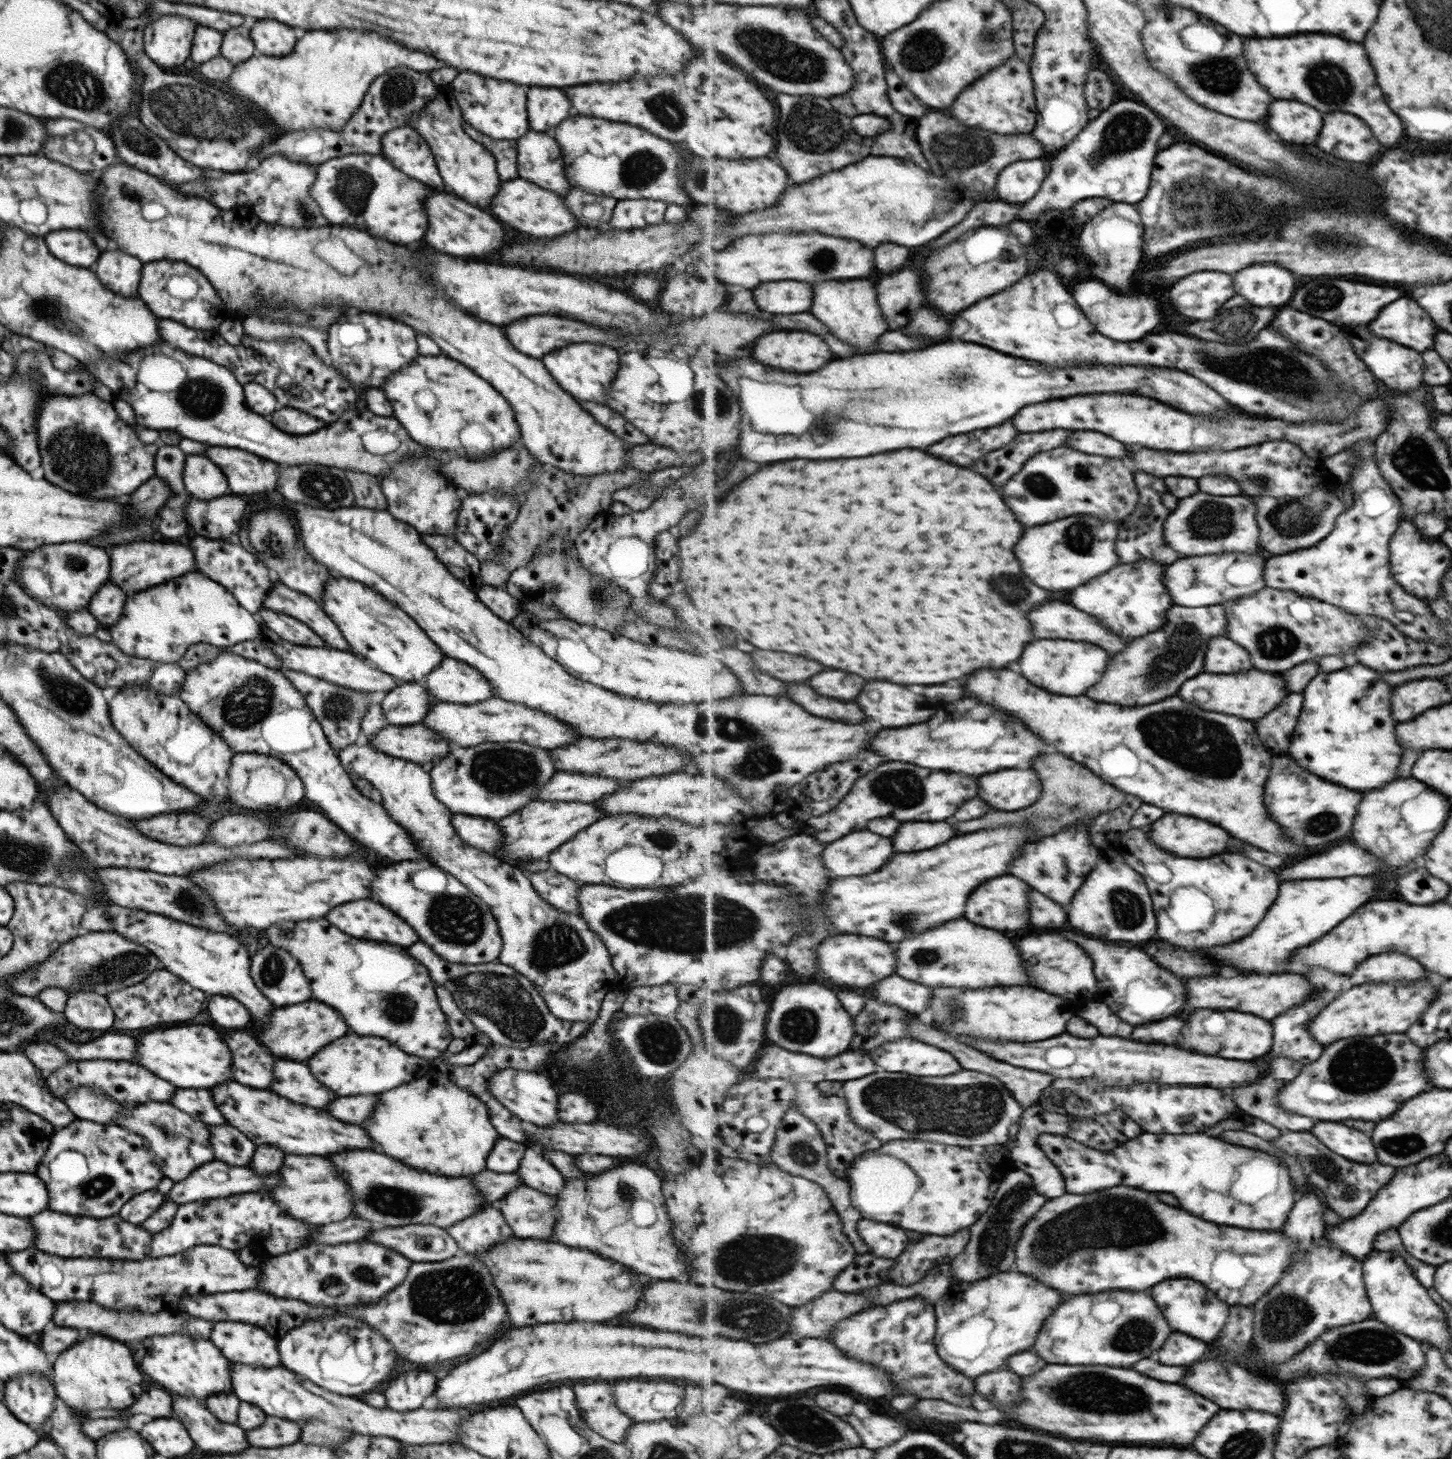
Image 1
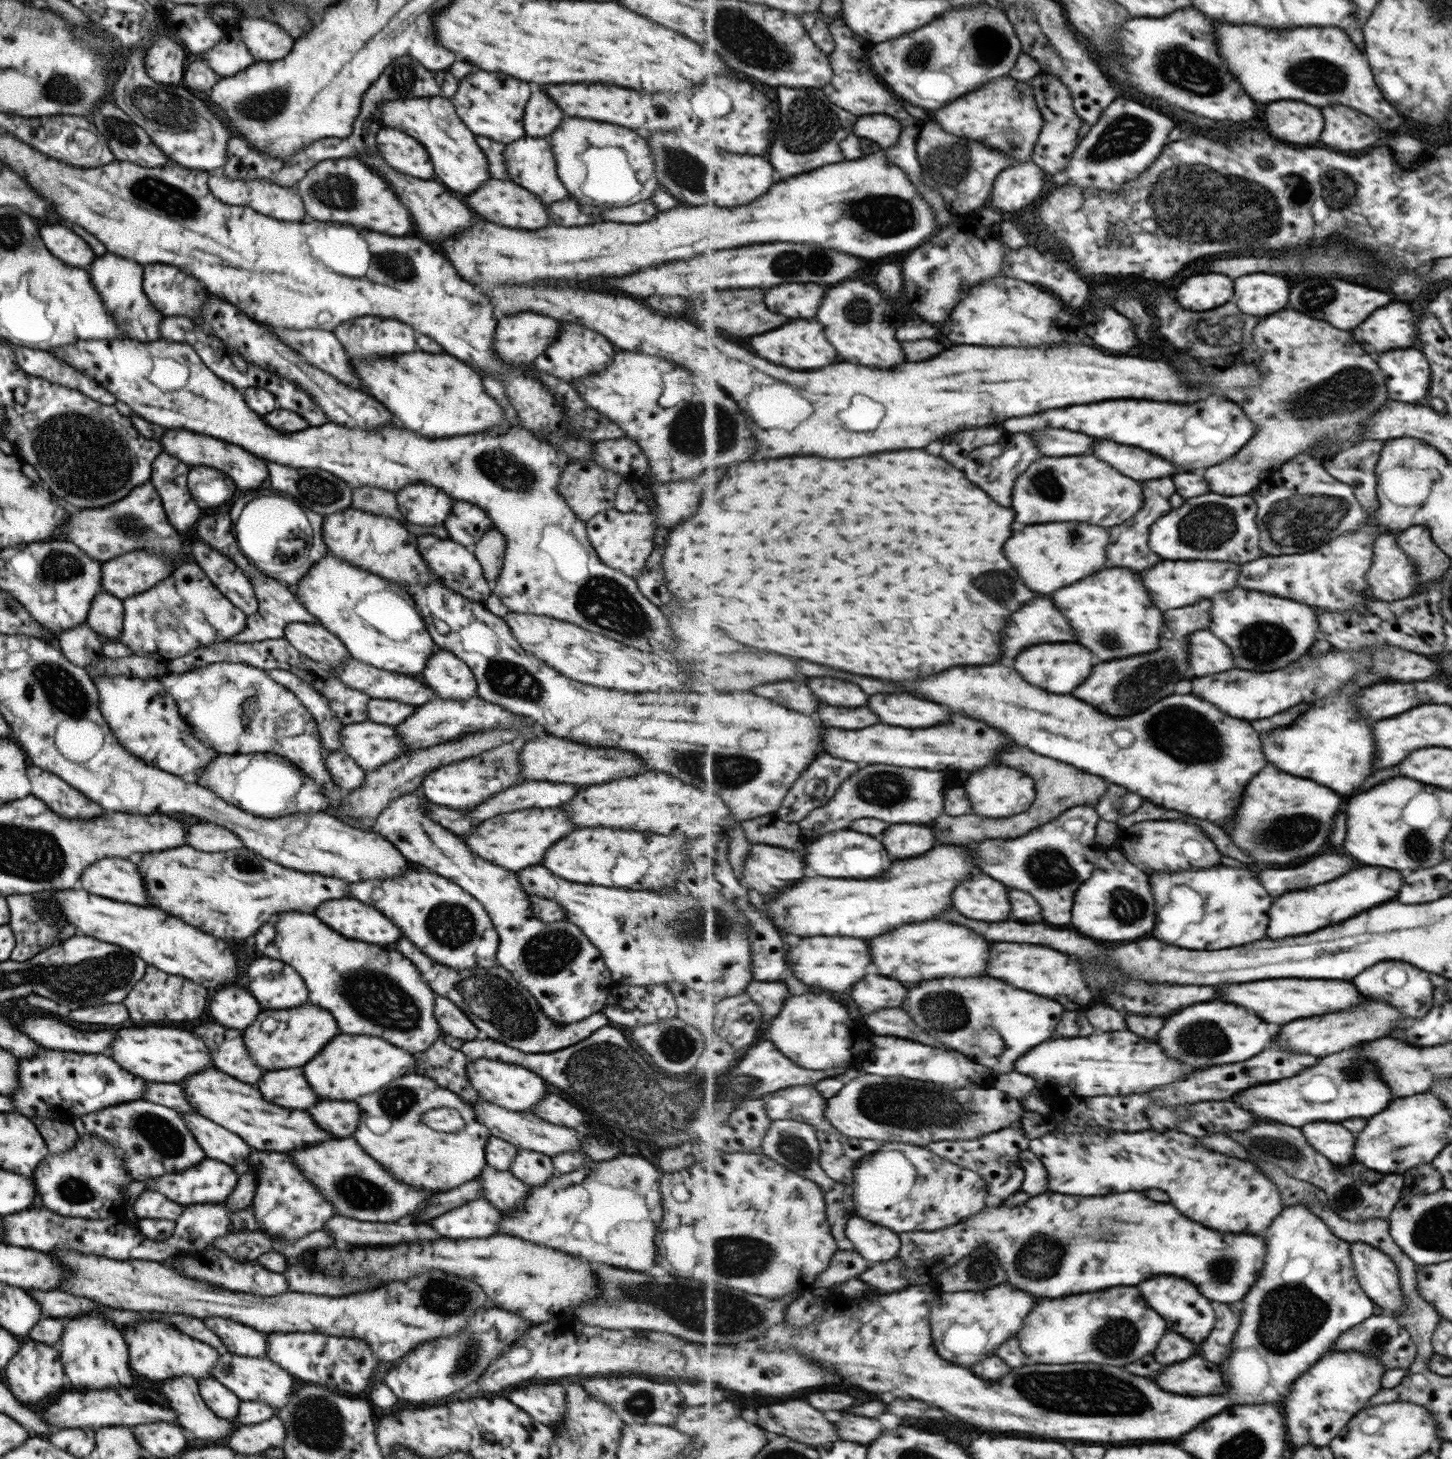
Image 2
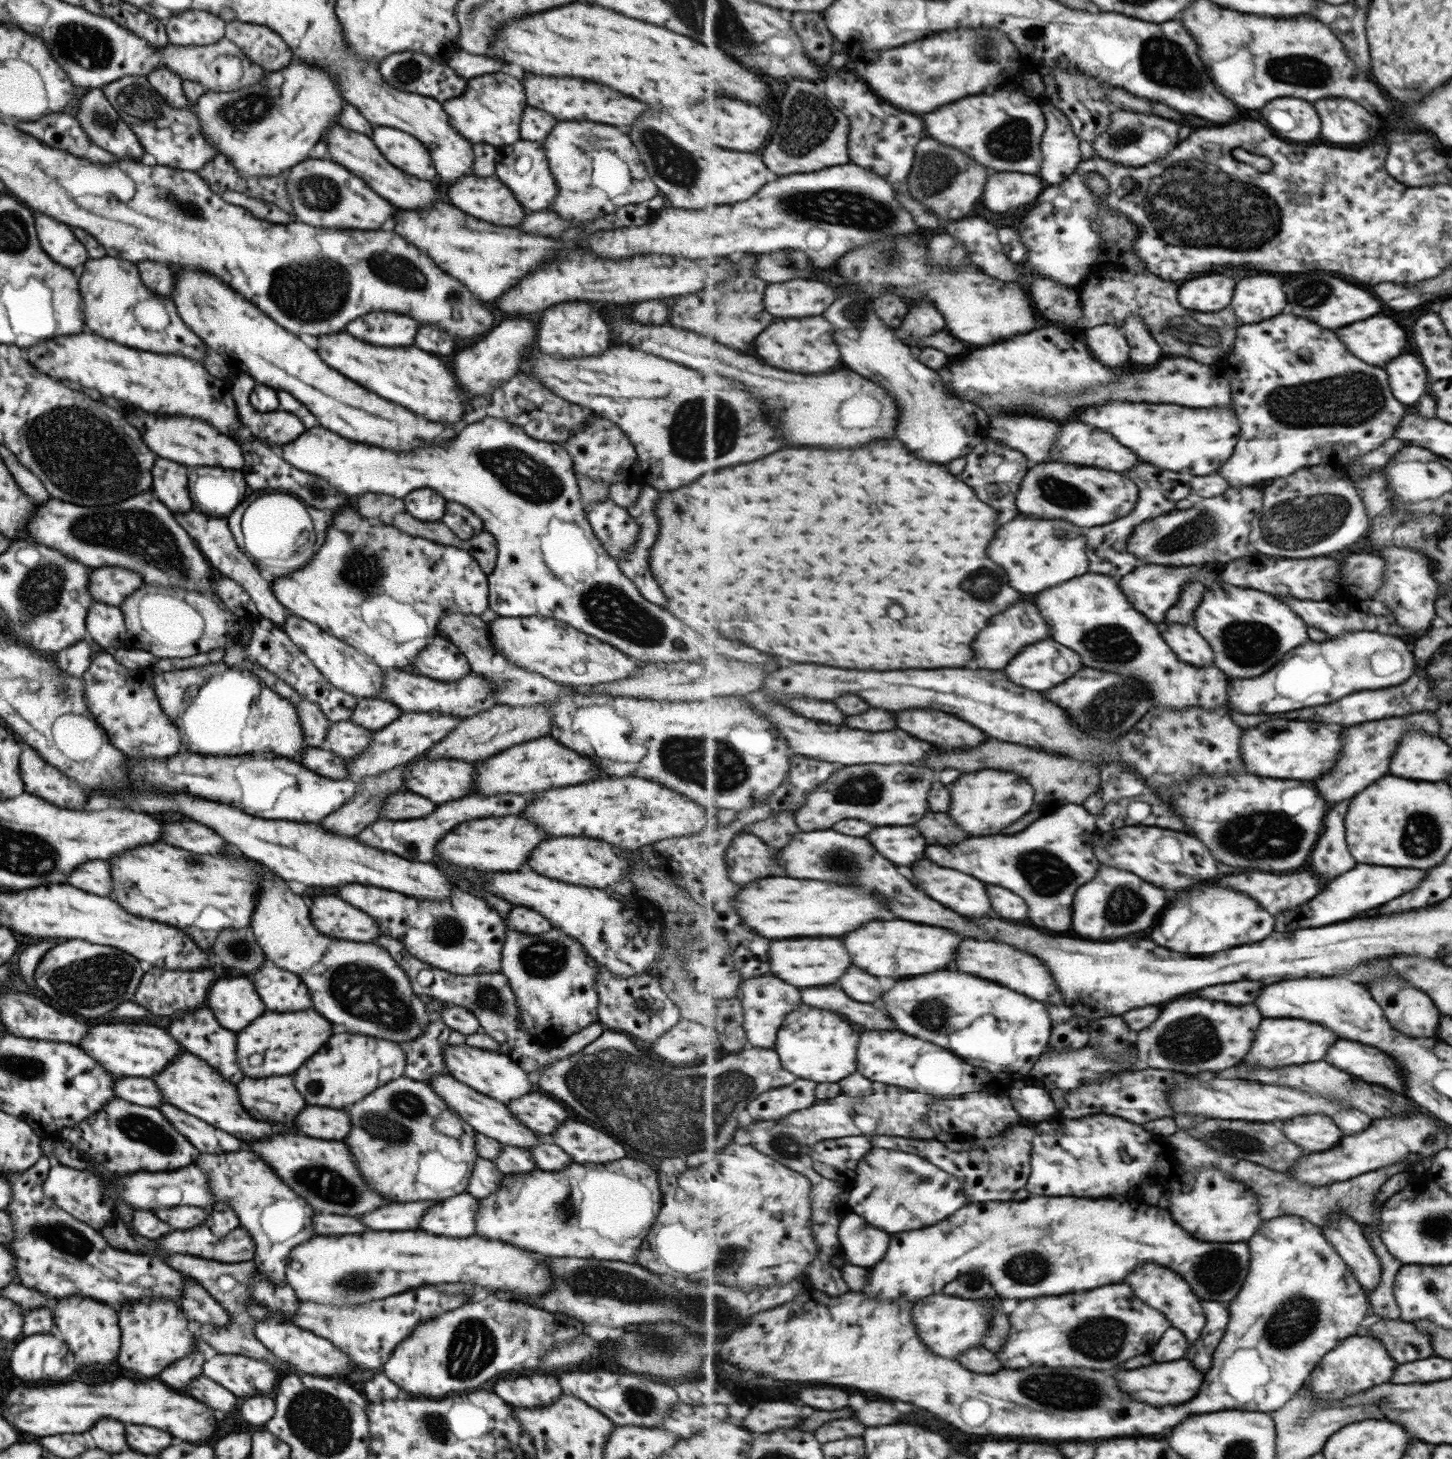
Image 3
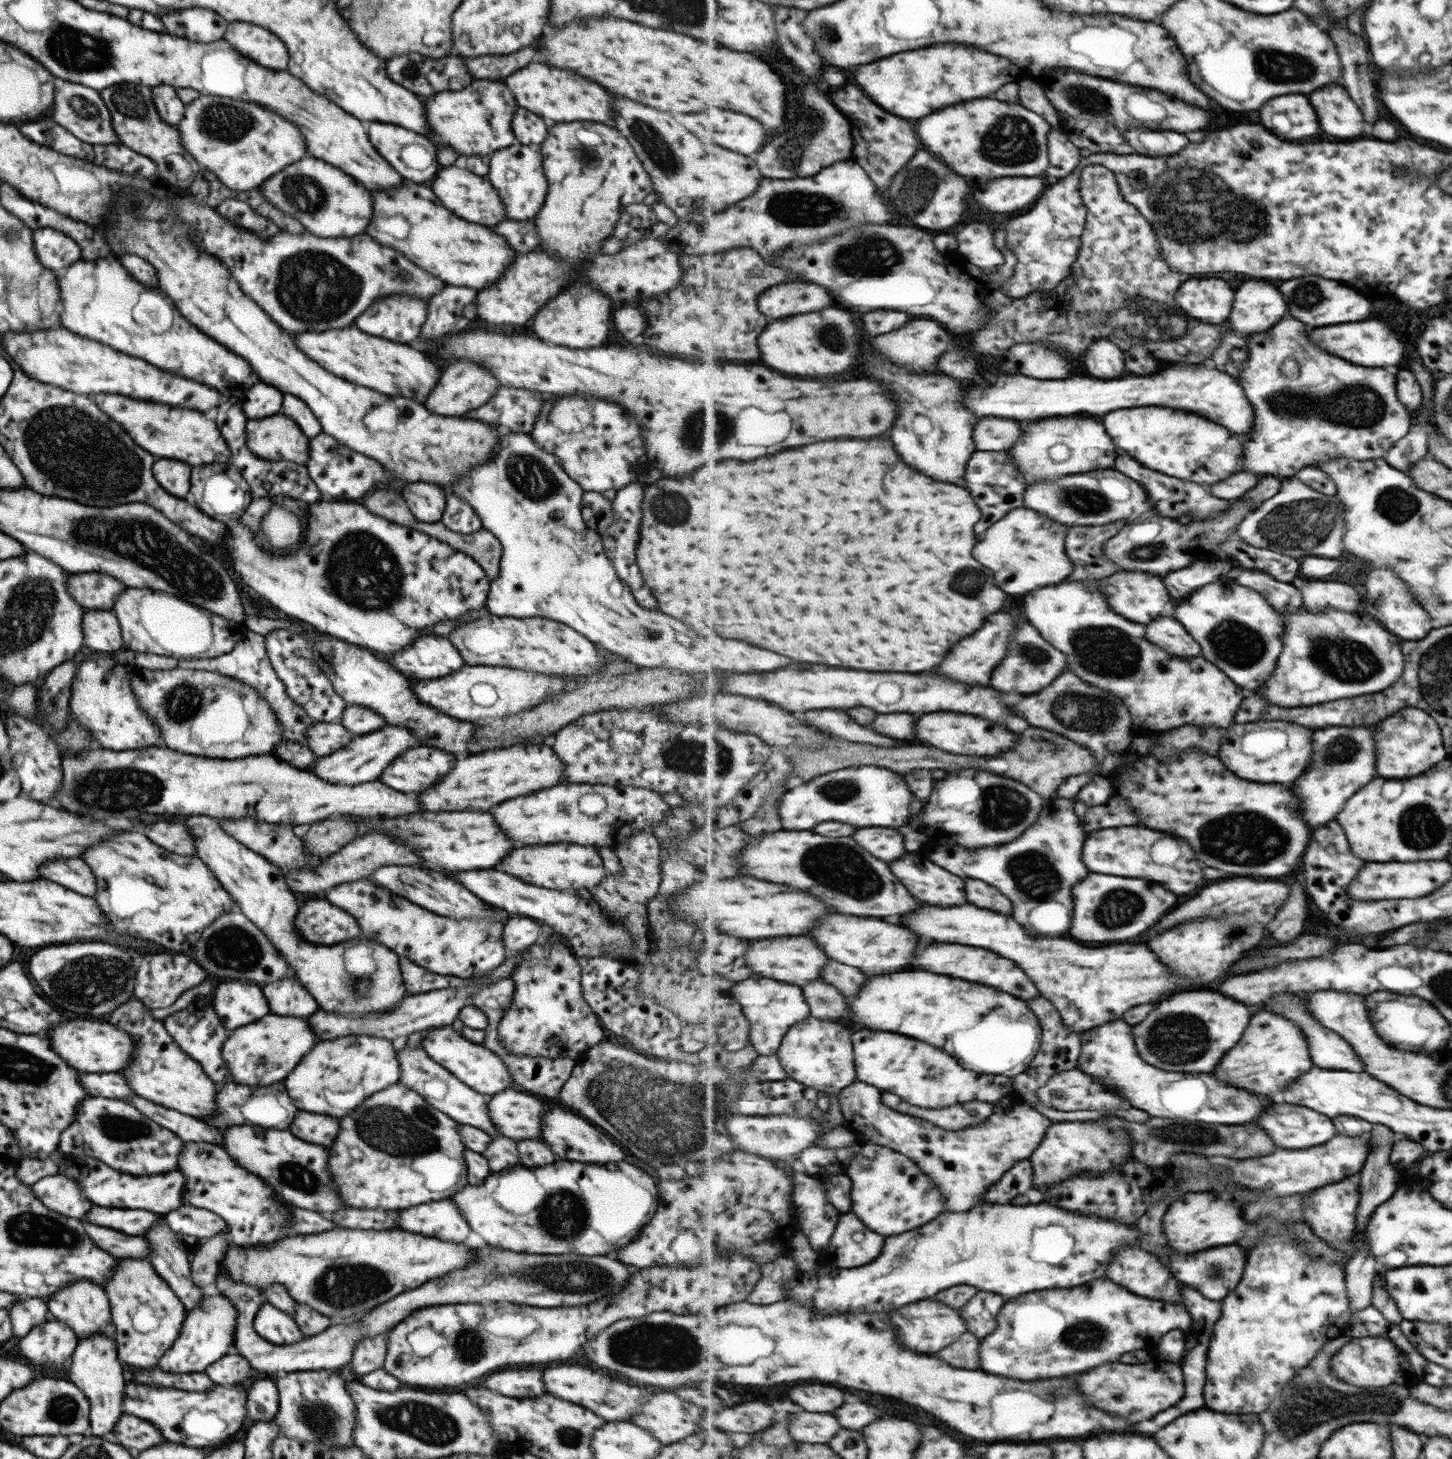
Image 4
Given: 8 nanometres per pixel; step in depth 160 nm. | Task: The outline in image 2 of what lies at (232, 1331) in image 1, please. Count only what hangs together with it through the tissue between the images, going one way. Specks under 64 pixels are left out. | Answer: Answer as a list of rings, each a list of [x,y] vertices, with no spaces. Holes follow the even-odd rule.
[[[209,1316],[202,1323],[215,1333],[225,1347],[225,1353],[244,1357],[265,1357],[267,1340],[264,1333],[228,1318]]]

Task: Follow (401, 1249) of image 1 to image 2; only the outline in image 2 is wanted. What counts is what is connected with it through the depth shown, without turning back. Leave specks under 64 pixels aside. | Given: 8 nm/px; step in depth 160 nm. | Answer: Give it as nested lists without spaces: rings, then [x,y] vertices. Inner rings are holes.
[[[334,1214],[325,1222],[323,1230],[335,1241],[335,1245],[365,1244],[365,1246],[391,1246],[395,1242],[415,1242],[415,1240],[437,1240],[441,1238],[425,1224],[417,1226],[399,1226],[399,1224],[381,1224],[361,1222]]]

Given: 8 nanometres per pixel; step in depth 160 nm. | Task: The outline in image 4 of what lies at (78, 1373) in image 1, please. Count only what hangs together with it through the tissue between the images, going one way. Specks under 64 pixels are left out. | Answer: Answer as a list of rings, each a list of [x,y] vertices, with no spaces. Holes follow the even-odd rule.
[[[87,1279],[71,1281],[68,1285],[62,1286],[52,1295],[45,1299],[48,1315],[57,1319],[63,1325],[69,1327],[77,1340],[85,1338],[91,1333],[111,1333],[109,1303],[104,1290],[94,1282]]]

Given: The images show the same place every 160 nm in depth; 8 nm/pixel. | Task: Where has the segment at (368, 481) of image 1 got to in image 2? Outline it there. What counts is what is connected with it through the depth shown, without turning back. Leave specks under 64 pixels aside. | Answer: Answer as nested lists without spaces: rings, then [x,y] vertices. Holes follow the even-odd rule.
[[[374,486],[353,488],[349,507],[377,516],[389,516],[401,525],[407,526],[403,515],[397,510],[394,494],[381,488]]]

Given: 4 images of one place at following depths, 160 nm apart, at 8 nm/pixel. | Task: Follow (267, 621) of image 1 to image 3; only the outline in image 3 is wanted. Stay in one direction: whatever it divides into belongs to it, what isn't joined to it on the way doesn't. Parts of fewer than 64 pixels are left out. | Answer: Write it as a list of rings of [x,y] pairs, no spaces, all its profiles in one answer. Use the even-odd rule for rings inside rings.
[[[288,614],[281,629],[331,686],[358,698],[380,698],[384,677],[383,669],[371,662],[365,654],[341,642],[338,638],[321,630],[309,621],[291,614]]]

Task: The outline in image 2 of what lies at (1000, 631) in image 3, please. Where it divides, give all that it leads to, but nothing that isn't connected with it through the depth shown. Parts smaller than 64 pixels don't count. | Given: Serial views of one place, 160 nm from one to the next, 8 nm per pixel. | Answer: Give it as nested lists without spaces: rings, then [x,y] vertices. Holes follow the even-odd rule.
[[[1033,600],[1031,604],[1027,602],[1013,618],[1009,620],[1009,626],[1005,628],[1003,634],[1003,656],[1001,658],[1015,658],[1023,648],[1029,644],[1045,644],[1045,642],[1071,642],[1075,640],[1075,632],[1071,632],[1071,626],[1067,618],[1053,606],[1051,600]]]

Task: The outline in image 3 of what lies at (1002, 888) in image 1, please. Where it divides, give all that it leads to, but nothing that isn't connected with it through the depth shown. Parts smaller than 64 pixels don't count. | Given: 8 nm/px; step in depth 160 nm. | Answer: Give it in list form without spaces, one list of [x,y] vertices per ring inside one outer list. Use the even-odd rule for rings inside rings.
[[[919,860],[913,864],[913,874],[915,874],[915,882],[931,896],[935,898],[937,902],[945,904],[947,908],[959,912],[959,914],[965,914],[965,916],[973,916],[973,918],[979,918],[981,914],[989,916],[993,914],[993,908],[991,908],[991,902],[989,902],[989,896],[987,896],[987,886],[985,882],[969,876],[969,874],[963,874],[959,870],[953,870],[953,868],[943,868],[943,866],[937,866],[935,862],[931,860]]]

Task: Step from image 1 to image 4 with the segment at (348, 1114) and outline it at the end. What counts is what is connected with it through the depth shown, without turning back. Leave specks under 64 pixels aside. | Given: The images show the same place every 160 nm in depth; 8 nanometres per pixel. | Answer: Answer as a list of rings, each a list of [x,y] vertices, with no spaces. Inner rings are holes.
[[[299,1112],[291,1126],[289,1126],[291,1134],[311,1142],[311,1144],[321,1144],[321,1146],[329,1146],[333,1142],[333,1138],[339,1132],[339,1124],[335,1118],[329,1116],[321,1116],[321,1114],[307,1114],[307,1112]]]

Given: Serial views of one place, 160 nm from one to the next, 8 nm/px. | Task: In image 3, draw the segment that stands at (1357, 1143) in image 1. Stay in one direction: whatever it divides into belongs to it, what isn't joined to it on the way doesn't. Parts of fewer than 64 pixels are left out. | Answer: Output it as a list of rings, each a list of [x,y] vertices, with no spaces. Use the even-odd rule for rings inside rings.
[[[1328,1114],[1297,1116],[1283,1124],[1285,1136],[1311,1152],[1323,1152],[1340,1144],[1344,1136],[1341,1127]]]

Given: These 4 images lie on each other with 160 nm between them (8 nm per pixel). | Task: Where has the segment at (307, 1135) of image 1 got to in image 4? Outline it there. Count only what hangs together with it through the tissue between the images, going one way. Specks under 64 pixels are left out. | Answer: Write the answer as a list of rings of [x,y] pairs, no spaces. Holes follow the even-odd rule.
[[[135,996],[128,998],[121,1006],[110,1013],[97,1016],[99,1022],[109,1022],[113,1026],[121,1026],[123,1032],[134,1040],[131,1060],[119,1074],[127,1080],[132,1092],[149,1102],[176,1110],[193,1118],[211,1116],[215,1112],[213,1102],[220,1085],[214,1083],[203,1069],[192,1058],[189,1058],[173,1039],[166,1033],[161,1021],[154,1019],[148,1009]],[[213,1094],[213,1096],[211,1096]]]

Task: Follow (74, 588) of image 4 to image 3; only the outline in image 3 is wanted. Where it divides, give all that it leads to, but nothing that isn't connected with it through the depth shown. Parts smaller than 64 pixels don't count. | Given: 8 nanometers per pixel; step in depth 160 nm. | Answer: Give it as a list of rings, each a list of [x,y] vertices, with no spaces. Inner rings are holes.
[[[105,566],[90,571],[87,592],[97,602],[118,607],[128,594],[143,584],[136,572]]]

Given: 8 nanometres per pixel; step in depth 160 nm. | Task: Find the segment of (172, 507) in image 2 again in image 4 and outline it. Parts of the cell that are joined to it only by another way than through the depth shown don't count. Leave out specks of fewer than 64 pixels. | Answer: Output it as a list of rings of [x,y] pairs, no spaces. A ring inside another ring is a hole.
[[[157,460],[151,472],[165,492],[181,498],[189,490],[189,470],[191,468],[179,460]]]

